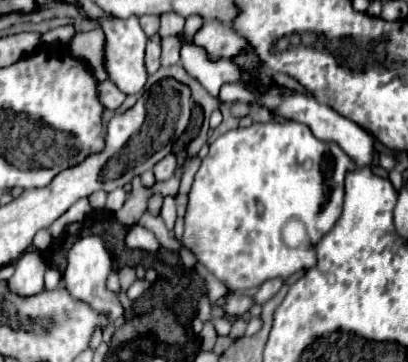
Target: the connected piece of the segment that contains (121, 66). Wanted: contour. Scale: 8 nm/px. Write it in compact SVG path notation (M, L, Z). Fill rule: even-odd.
M137 17L129 19L101 19L101 29L105 31L107 43L105 43L105 67L115 81L115 85L125 93L133 95L139 93L145 83L147 83L147 69L145 69L145 45L147 45L147 35L139 25Z

